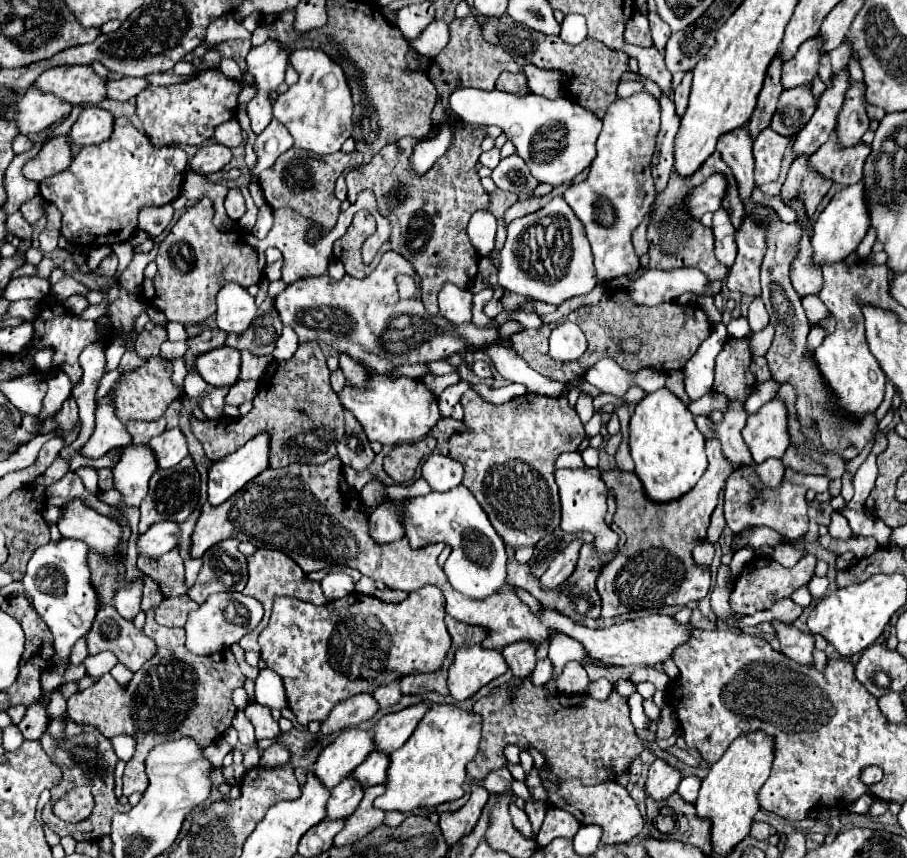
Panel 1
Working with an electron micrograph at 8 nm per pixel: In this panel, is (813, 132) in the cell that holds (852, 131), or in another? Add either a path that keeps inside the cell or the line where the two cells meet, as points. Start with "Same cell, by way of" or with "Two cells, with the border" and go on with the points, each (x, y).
Two cells, with the border (834, 135), (836, 128), (836, 119), (838, 113), (840, 112), (840, 109), (842, 108), (842, 103), (844, 102), (846, 91), (850, 88), (851, 80)

